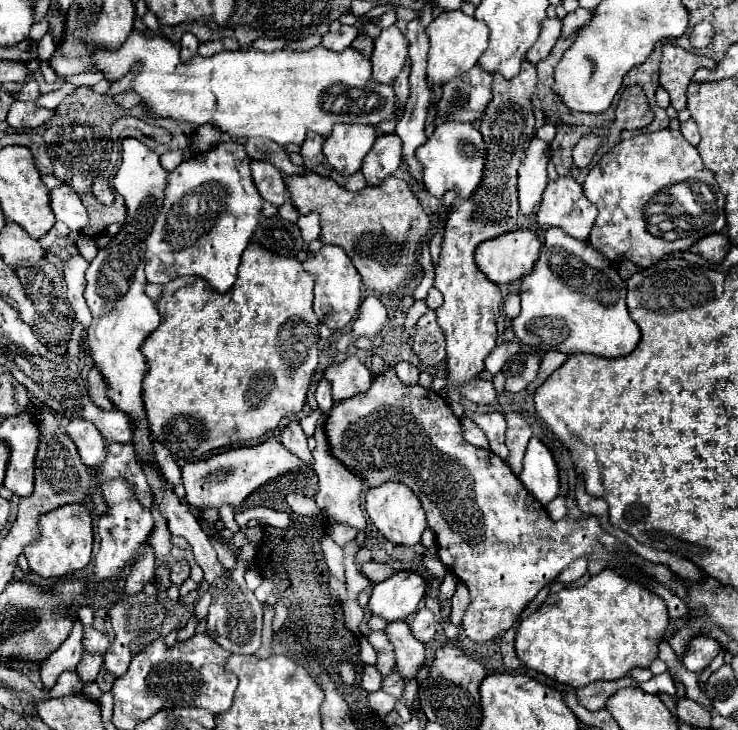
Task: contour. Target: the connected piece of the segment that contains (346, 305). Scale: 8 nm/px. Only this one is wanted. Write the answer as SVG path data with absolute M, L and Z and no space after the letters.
M322 246L318 252L308 254L308 258L302 262L302 268L316 276L314 286L314 312L322 324L326 324L332 330L344 328L358 312L362 302L362 278L358 270L354 268L352 260L346 256L346 252L340 246Z

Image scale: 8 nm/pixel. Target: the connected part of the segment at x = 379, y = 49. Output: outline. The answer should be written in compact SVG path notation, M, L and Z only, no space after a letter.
M396 26L382 30L380 36L374 40L374 52L372 52L374 78L380 84L392 84L398 72L402 70L406 56L408 56L406 36Z

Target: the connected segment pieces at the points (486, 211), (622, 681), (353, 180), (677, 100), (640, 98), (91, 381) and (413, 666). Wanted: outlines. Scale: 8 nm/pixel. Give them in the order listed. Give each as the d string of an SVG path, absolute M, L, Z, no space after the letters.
M528 60L522 62L522 70L506 80L502 74L494 74L492 92L494 98L484 112L480 132L488 146L488 168L482 186L470 200L456 198L450 210L442 252L438 266L434 268L434 288L444 296L444 304L436 310L436 320L446 338L446 372L448 382L454 386L468 384L484 372L484 358L496 346L496 320L502 310L500 288L494 286L476 266L474 250L480 242L496 238L516 228L518 220L518 166L524 160L524 152L534 136L534 114L530 96L534 94L536 66Z
M624 676L624 678L618 678L618 680L614 681L597 681L594 684L590 684L590 686L578 688L576 690L576 698L578 698L580 706L584 706L590 712L596 712L596 710L602 710L606 706L608 698L616 690L626 688L626 686L634 686L634 684L636 682L630 676Z
M332 172L330 174L330 178L334 180L334 182L338 182L340 186L344 186L346 190L362 190L364 186L366 186L366 180L364 180L364 176L362 176L362 172L356 172L356 174L352 174L352 176L338 176L338 172Z
M664 44L660 60L660 86L670 94L672 106L678 112L686 108L686 88L694 72L702 66L714 68L716 62L712 58L692 54L680 46Z
M630 86L622 92L620 104L616 108L616 122L608 128L605 139L611 148L621 141L621 132L624 128L638 130L646 128L654 120L654 112L646 100L646 94L640 86Z
M92 368L88 372L88 392L90 392L90 400L98 406L98 408L112 408L110 400L106 400L106 382L102 382L102 376L96 368Z
M394 620L388 622L384 628L388 640L394 644L394 652L396 652L396 664L398 664L398 672L402 674L402 678L414 678L416 670L424 664L426 656L424 656L424 644L418 642L408 624L404 620Z

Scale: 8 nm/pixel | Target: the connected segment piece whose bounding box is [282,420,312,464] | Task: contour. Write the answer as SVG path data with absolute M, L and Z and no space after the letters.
M292 420L284 428L284 432L282 432L282 444L296 458L300 458L306 464L312 464L312 452L308 450L308 442L306 442L306 436L304 436L302 426L298 424L298 420Z

